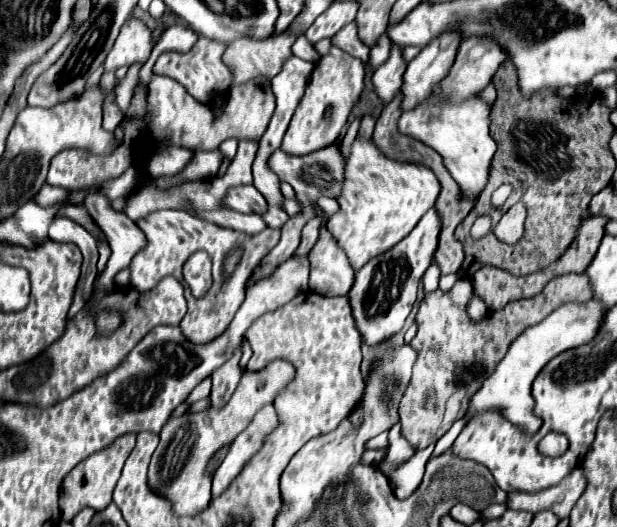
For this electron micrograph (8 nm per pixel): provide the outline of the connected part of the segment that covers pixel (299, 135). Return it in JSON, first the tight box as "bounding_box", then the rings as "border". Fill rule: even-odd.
{"bounding_box":[280,47,364,155],"border":[[[332,47],[330,53],[316,63],[310,81],[306,85],[304,97],[300,99],[300,105],[292,115],[288,133],[284,135],[280,147],[290,147],[290,155],[308,155],[334,143],[344,123],[348,121],[350,111],[362,93],[362,87],[364,87],[364,63],[340,51],[338,47]]]}

